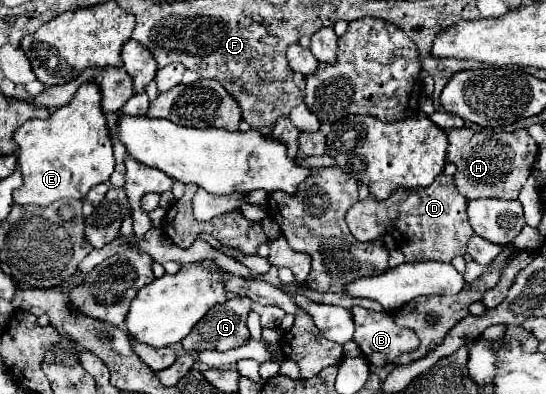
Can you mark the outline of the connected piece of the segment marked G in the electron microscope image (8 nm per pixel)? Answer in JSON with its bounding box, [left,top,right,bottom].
[181,294,251,352]

